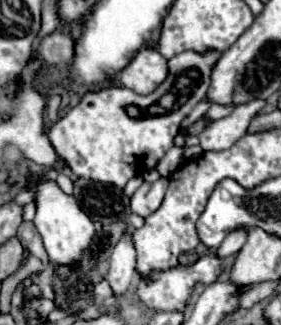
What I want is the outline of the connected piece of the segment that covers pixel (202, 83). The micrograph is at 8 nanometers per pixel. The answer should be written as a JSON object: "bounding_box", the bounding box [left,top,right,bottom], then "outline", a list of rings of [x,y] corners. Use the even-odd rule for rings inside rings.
{"bounding_box":[49,50,221,188],"outline":[[[185,50],[173,56],[165,82],[161,82],[153,94],[143,96],[123,86],[87,92],[75,108],[49,126],[49,140],[55,152],[77,176],[123,188],[131,176],[155,168],[173,146],[183,118],[205,100],[213,66],[221,54],[221,50],[205,50],[205,54]]]}

